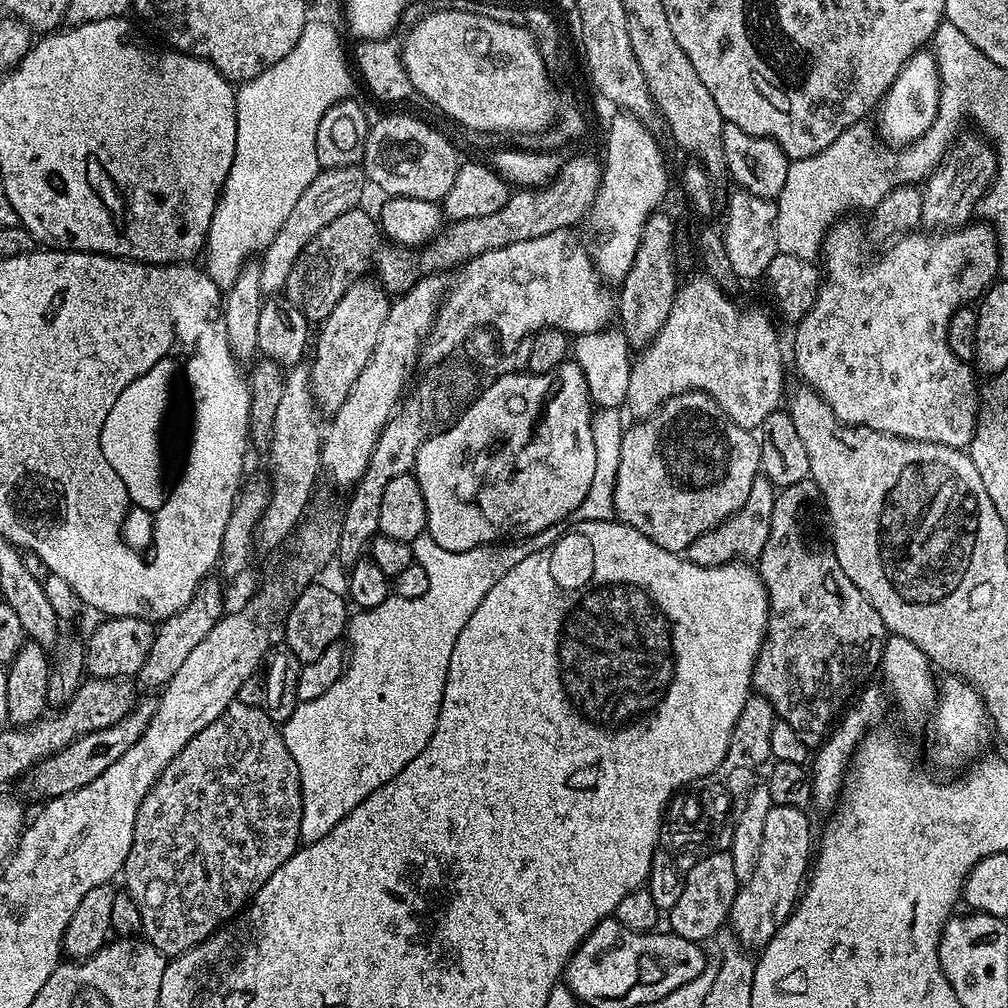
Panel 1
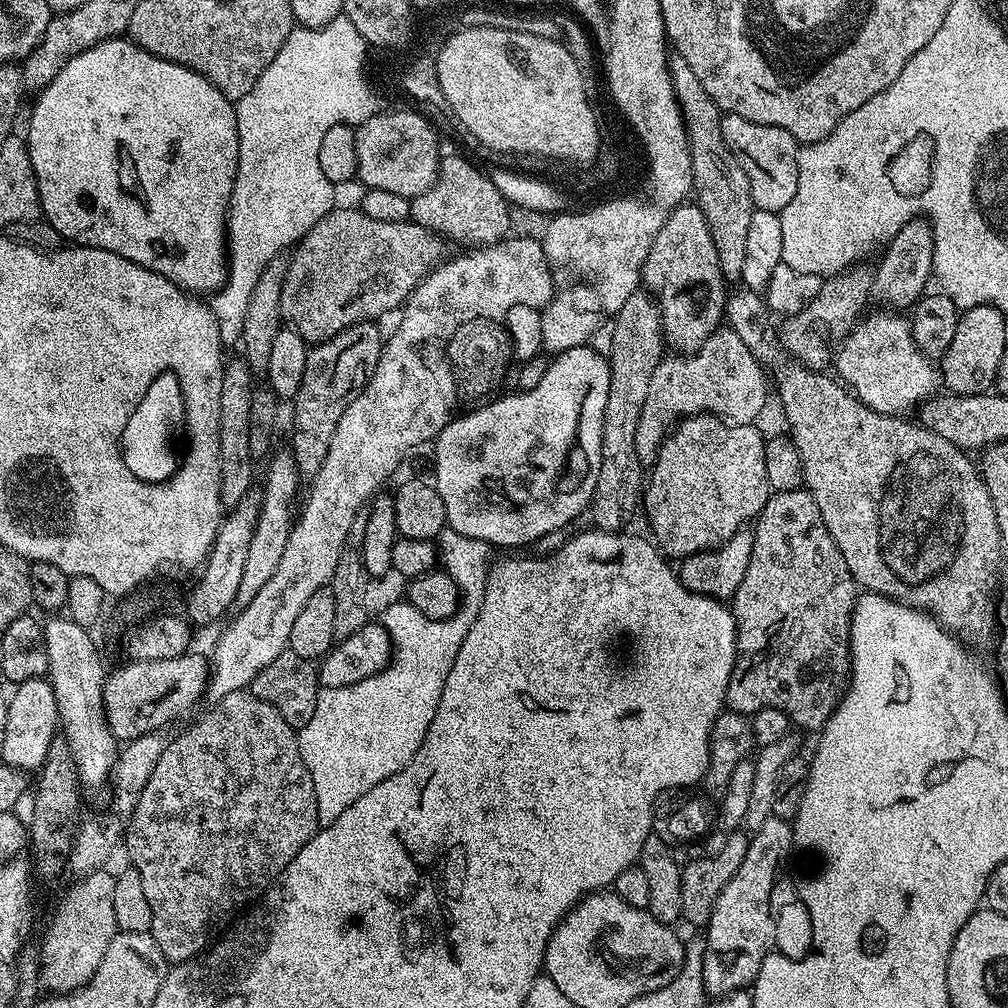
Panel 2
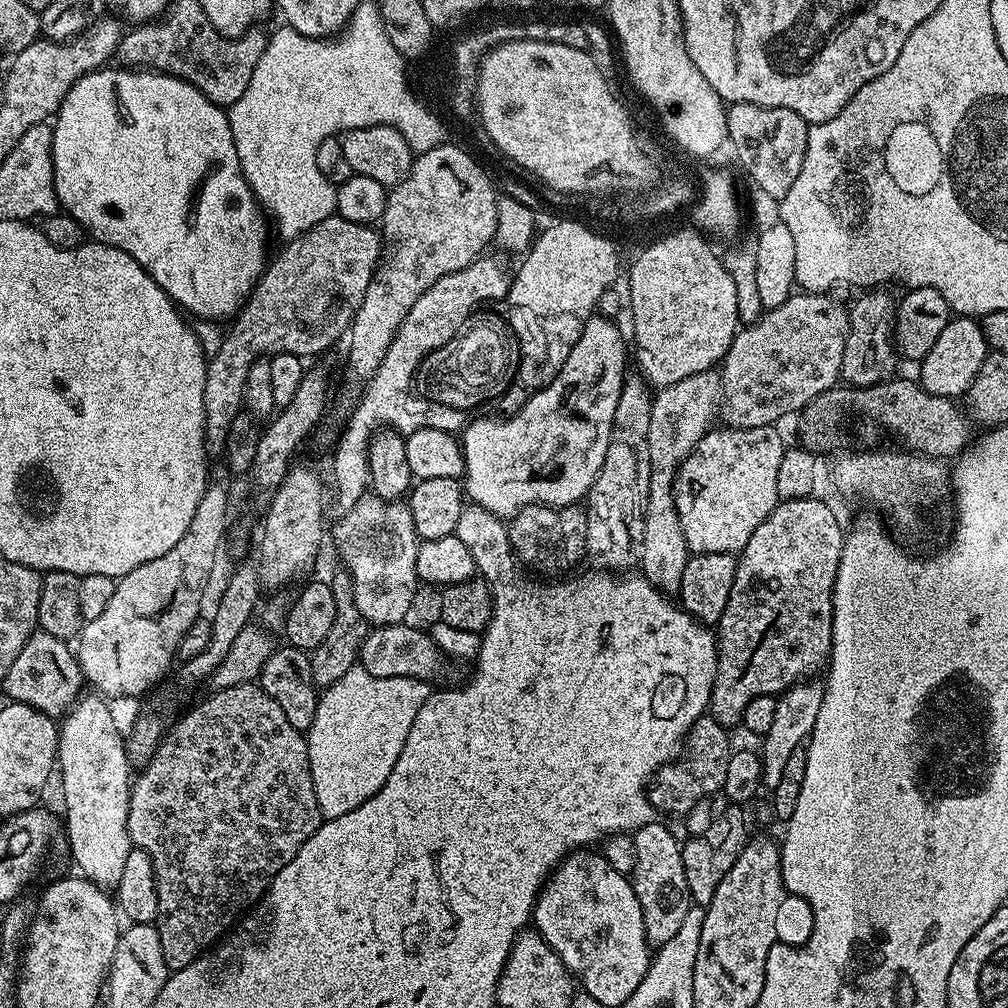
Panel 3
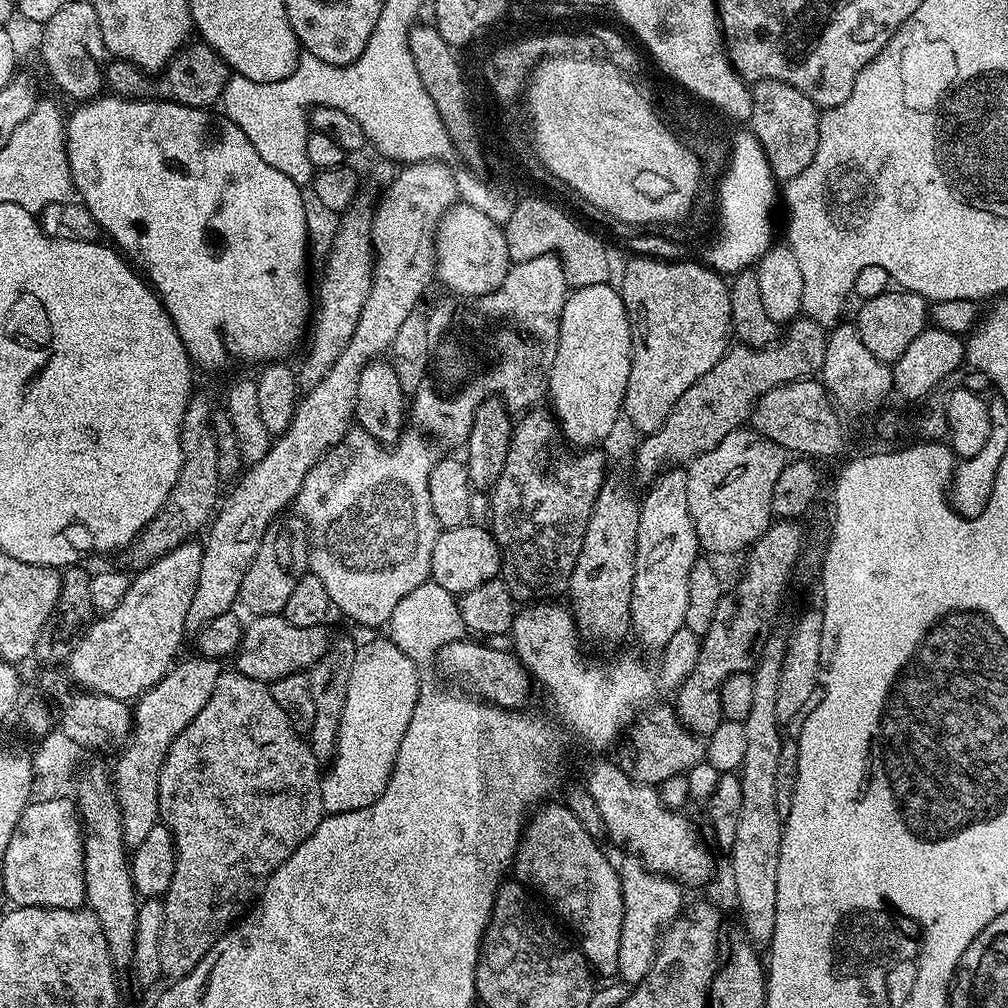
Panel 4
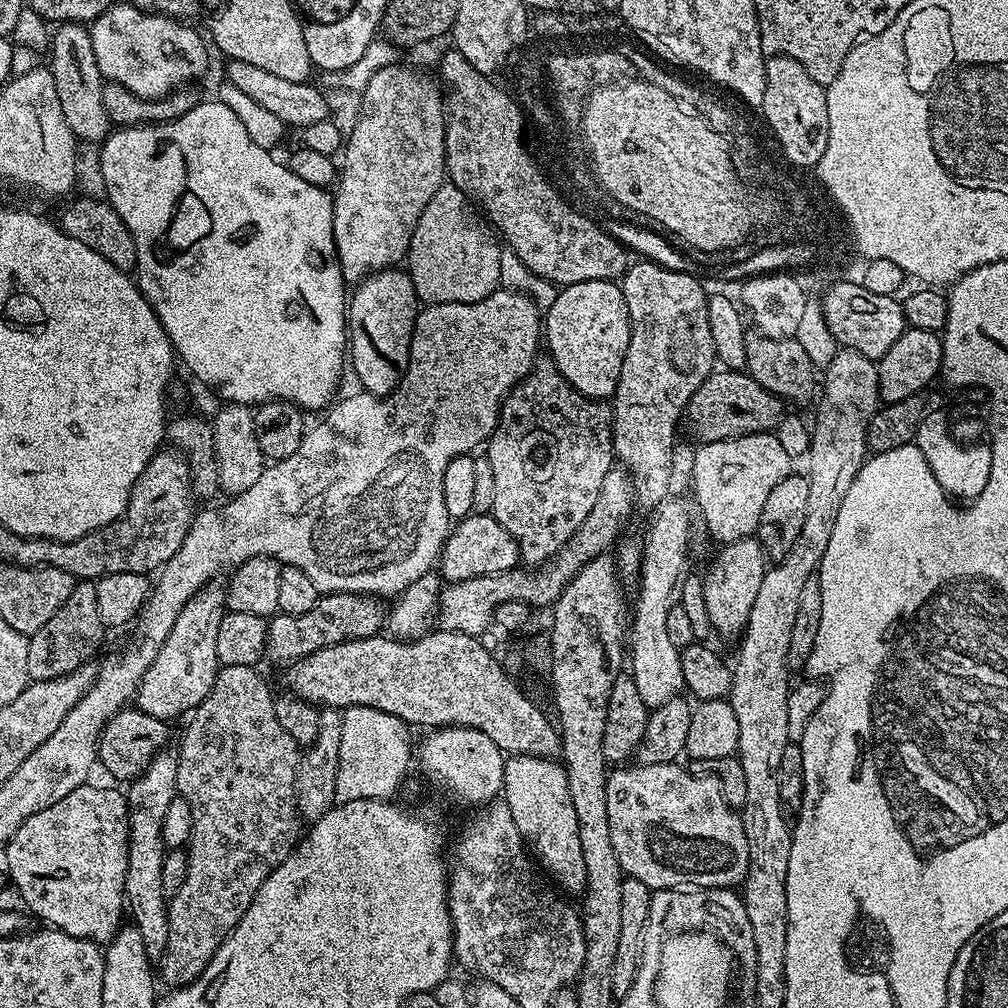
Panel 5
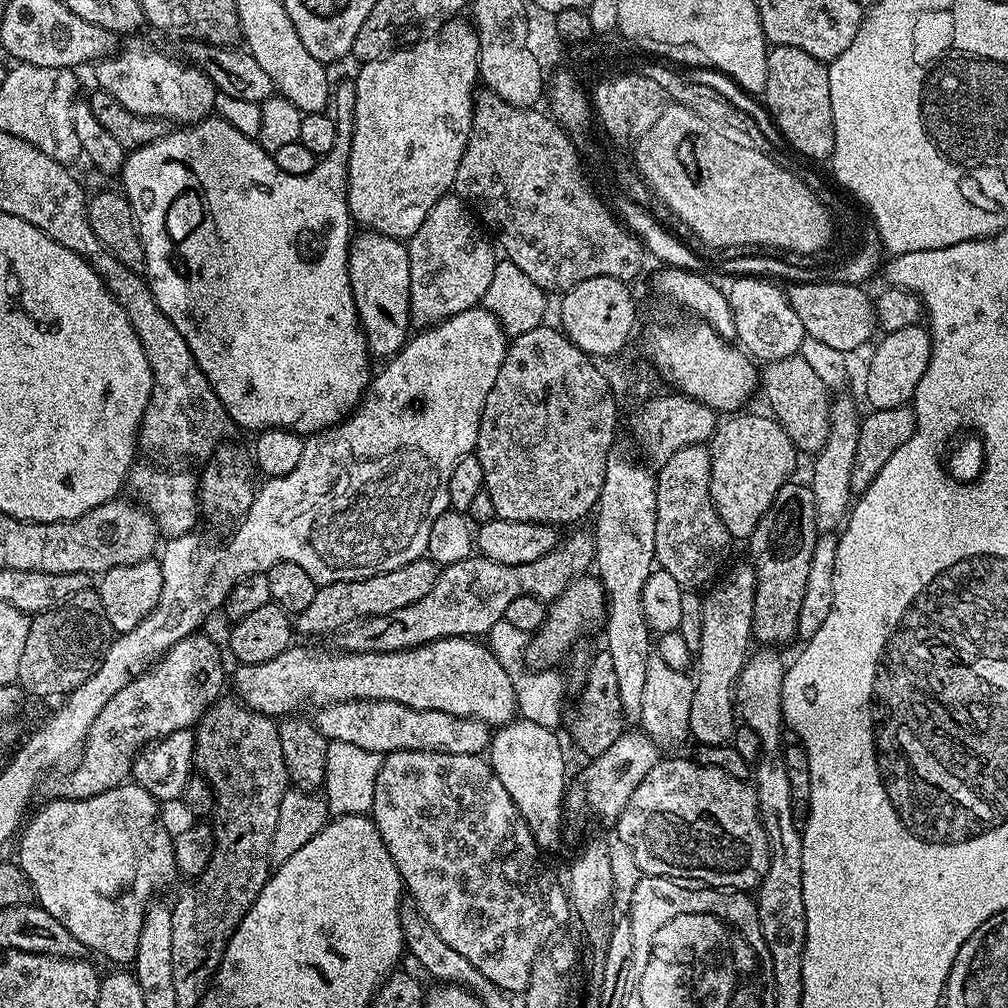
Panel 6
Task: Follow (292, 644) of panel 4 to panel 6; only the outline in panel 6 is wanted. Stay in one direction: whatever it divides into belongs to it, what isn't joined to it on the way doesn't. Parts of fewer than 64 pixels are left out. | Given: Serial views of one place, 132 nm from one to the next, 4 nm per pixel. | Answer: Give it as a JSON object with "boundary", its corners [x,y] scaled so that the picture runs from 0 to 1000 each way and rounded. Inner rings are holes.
{"boundary":[[[418,554],[403,562],[395,562],[395,565],[387,565],[383,569],[375,569],[362,575],[316,580],[308,601],[304,601],[304,605],[293,612],[293,626],[302,631],[321,631],[324,627],[336,628],[346,619],[364,615],[366,611],[388,611],[391,605],[399,605],[415,597],[415,593],[423,593],[434,570],[434,559],[426,554]]]}

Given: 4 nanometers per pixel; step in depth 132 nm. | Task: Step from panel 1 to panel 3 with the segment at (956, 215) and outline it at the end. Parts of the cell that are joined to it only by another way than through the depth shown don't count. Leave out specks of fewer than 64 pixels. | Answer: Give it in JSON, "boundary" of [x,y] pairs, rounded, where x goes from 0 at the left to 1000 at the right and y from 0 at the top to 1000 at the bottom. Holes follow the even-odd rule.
{"boundary":[[[861,288],[858,294],[850,296],[841,306],[841,330],[839,347],[835,347],[834,374],[842,382],[858,385],[864,381],[873,381],[882,376],[889,365],[891,350],[887,344],[887,326],[889,324],[889,303],[881,290]]]}

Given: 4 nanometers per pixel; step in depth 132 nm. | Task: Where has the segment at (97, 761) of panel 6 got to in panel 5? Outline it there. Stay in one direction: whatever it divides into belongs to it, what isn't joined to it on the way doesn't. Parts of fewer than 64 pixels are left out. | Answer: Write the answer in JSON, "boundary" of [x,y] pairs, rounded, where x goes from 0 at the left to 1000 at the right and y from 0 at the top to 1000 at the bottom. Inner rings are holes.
{"boundary":[[[207,581],[187,597],[173,625],[161,637],[157,653],[149,657],[145,669],[141,669],[133,691],[134,701],[164,716],[171,716],[174,710],[183,705],[192,704],[208,688],[214,676],[214,669],[220,660],[216,653],[216,621],[224,606],[224,587],[221,582]],[[188,701],[188,702],[187,702]],[[187,702],[187,703],[186,703]]]}

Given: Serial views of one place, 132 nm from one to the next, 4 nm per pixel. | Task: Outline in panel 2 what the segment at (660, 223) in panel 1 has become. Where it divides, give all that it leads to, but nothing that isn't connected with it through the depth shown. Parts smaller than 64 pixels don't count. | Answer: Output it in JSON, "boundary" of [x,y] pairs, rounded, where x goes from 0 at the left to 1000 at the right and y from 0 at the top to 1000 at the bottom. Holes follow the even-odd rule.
{"boundary":[[[633,288],[629,292],[625,292],[625,296],[621,296],[621,301],[617,303],[617,308],[613,308],[609,316],[606,318],[609,327],[609,335],[605,335],[605,347],[601,351],[603,362],[605,363],[605,391],[601,395],[601,407],[599,408],[599,422],[597,423],[597,454],[593,457],[593,463],[589,468],[589,481],[586,485],[587,498],[585,501],[585,509],[587,508],[587,516],[592,525],[595,526],[615,526],[620,523],[619,519],[627,512],[627,507],[632,507],[633,497],[637,492],[637,461],[633,450],[629,446],[629,431],[633,427],[633,411],[637,411],[637,402],[641,399],[641,390],[645,387],[645,375],[649,375],[649,367],[655,361],[657,354],[660,352],[661,338],[659,336],[659,327],[655,318],[655,306],[652,299],[648,297],[642,289]]]}

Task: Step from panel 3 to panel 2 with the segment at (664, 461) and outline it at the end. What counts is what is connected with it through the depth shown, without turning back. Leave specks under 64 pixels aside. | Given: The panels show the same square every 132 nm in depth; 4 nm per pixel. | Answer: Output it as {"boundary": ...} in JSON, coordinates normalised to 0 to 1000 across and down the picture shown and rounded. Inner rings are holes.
{"boundary":[[[721,323],[710,326],[690,349],[665,353],[656,356],[649,367],[637,411],[633,411],[629,446],[639,462],[646,462],[651,457],[656,438],[668,422],[679,414],[701,411],[722,421],[749,422],[762,401],[762,389],[764,393],[764,377],[757,363],[744,347],[740,347],[740,339]]]}

